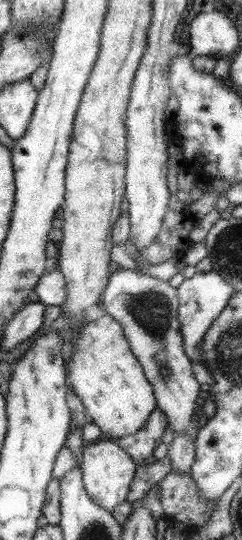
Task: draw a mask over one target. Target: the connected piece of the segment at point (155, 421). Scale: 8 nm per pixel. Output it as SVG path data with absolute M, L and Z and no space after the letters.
M154 408L142 428L138 428L138 431L132 435L116 438L113 441L130 457L130 460L142 465L144 459L153 455L156 445L161 443L166 421L165 415L158 408Z

